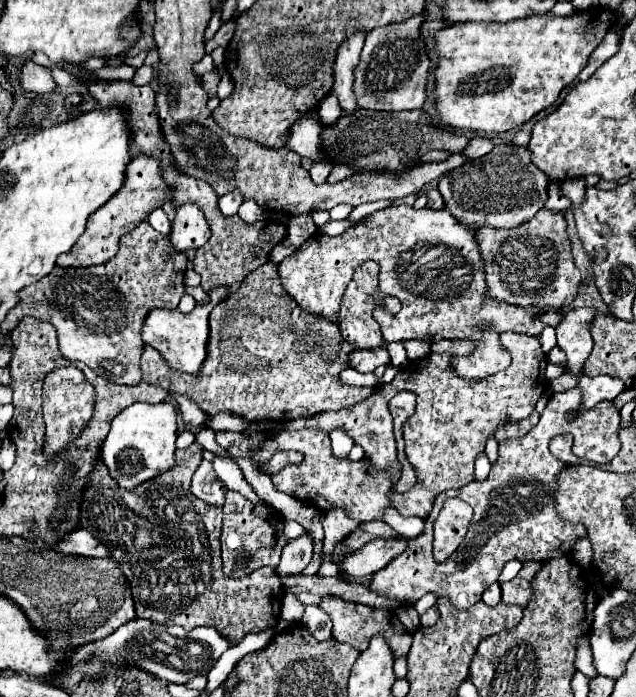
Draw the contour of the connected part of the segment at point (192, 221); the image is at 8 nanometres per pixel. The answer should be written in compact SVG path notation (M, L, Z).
M194 203L180 205L172 221L170 243L176 249L186 251L192 247L202 247L208 239L210 239L210 227L206 223L204 213Z

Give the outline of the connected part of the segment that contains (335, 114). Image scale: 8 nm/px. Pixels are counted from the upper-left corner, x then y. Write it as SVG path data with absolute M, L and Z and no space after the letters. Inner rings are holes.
M332 94L324 98L318 107L320 123L323 126L329 126L336 123L342 113L343 111L337 97Z

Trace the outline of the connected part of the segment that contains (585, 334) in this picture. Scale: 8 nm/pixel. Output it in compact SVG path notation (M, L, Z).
M582 307L582 309L570 309L562 317L562 325L558 325L558 347L568 355L568 371L582 373L582 365L588 359L588 353L592 349L592 337L590 337L590 323L596 315L596 309Z

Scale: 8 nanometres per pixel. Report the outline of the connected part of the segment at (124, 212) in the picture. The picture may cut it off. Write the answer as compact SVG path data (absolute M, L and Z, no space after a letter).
M144 153L136 155L126 167L124 185L114 197L110 197L110 201L102 209L98 209L98 213L90 215L86 233L82 233L80 241L74 245L74 249L70 249L70 253L62 253L62 257L58 257L58 267L90 267L110 261L118 253L118 239L124 233L130 233L138 227L140 221L146 221L154 209L162 207L166 201L172 201L172 189L161 173L162 167L158 159Z

